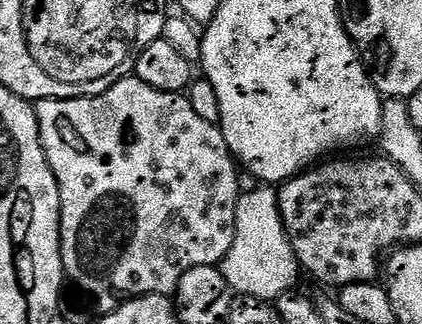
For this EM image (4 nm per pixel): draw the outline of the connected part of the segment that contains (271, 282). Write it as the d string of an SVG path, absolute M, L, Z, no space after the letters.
M270 185L243 190L236 205L236 229L232 249L220 264L222 276L238 295L276 301L285 291L295 290L300 264L286 236L278 208L278 192Z

